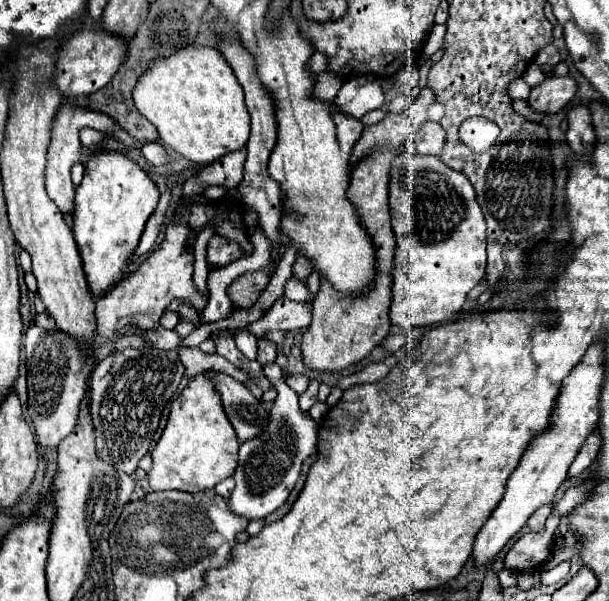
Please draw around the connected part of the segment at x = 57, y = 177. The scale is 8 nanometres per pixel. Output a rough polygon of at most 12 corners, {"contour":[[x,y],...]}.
{"contour":[[61,106],[53,120],[47,188],[61,212],[73,212],[73,164],[83,128],[109,134],[113,118]]}

